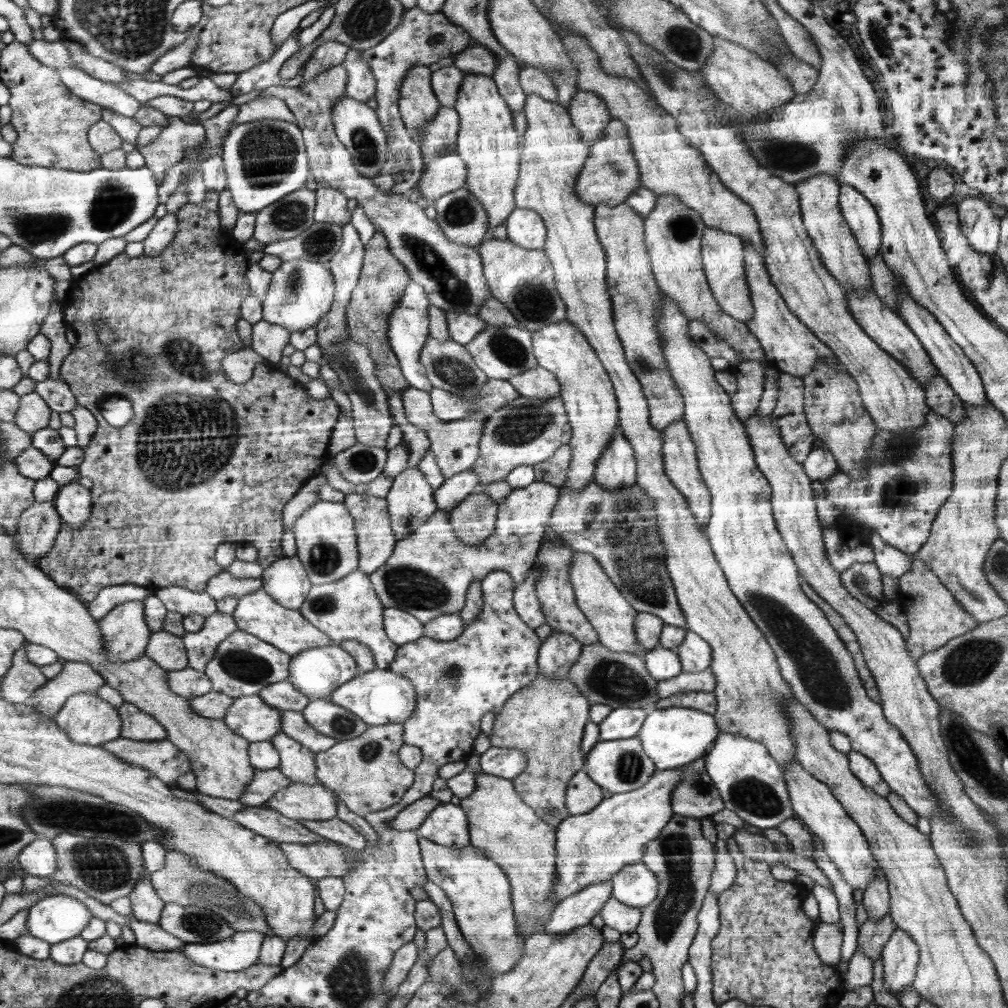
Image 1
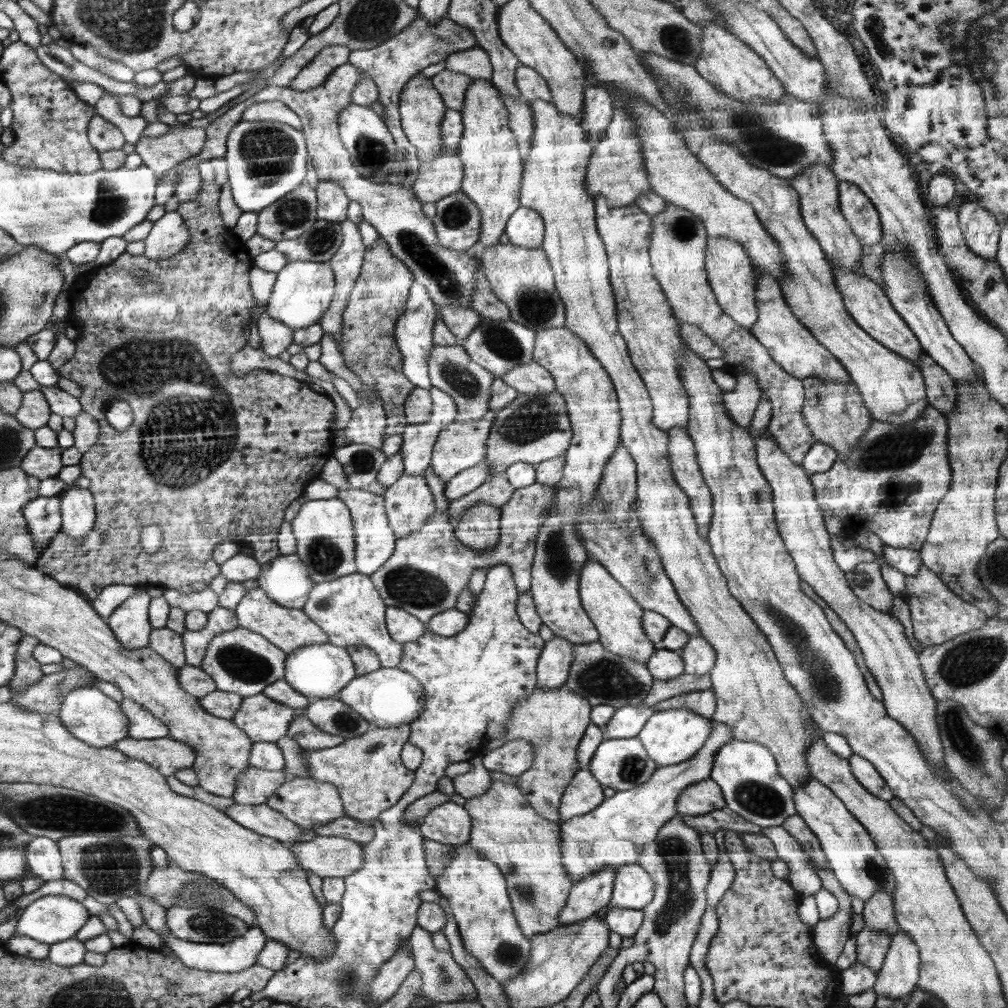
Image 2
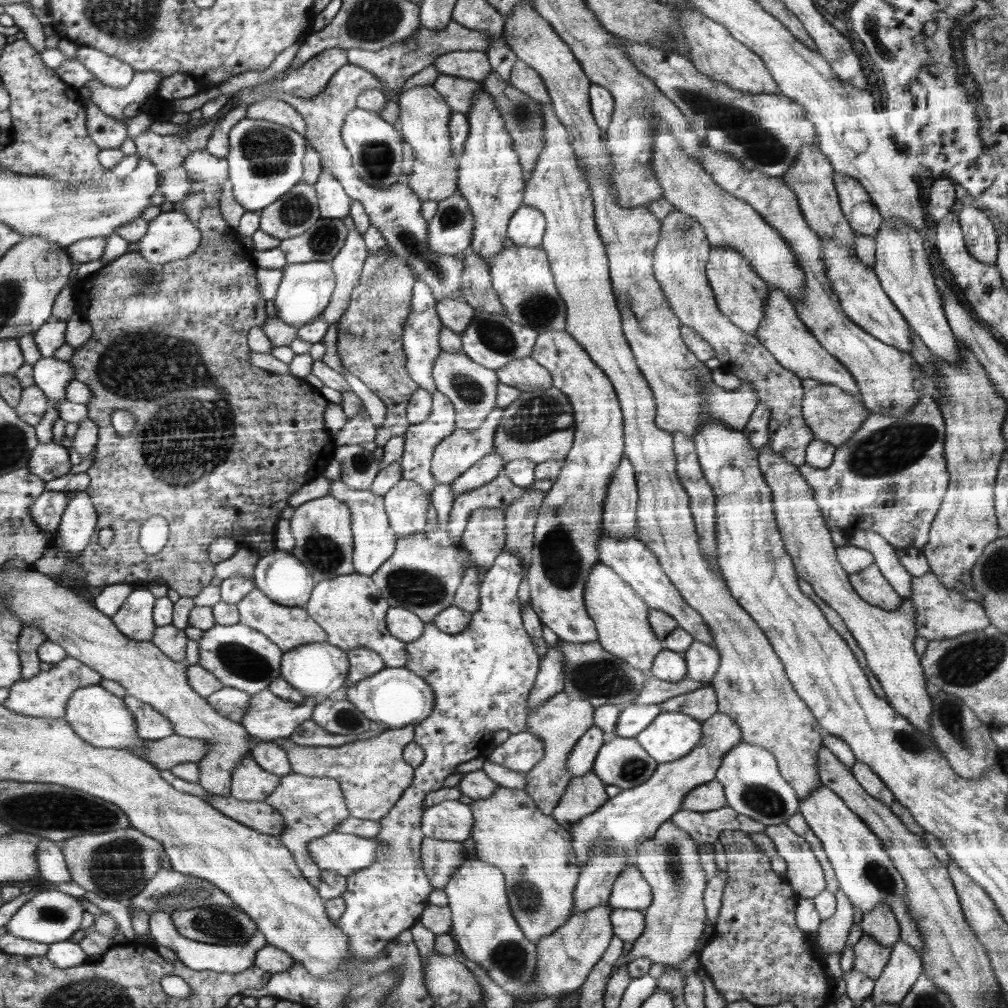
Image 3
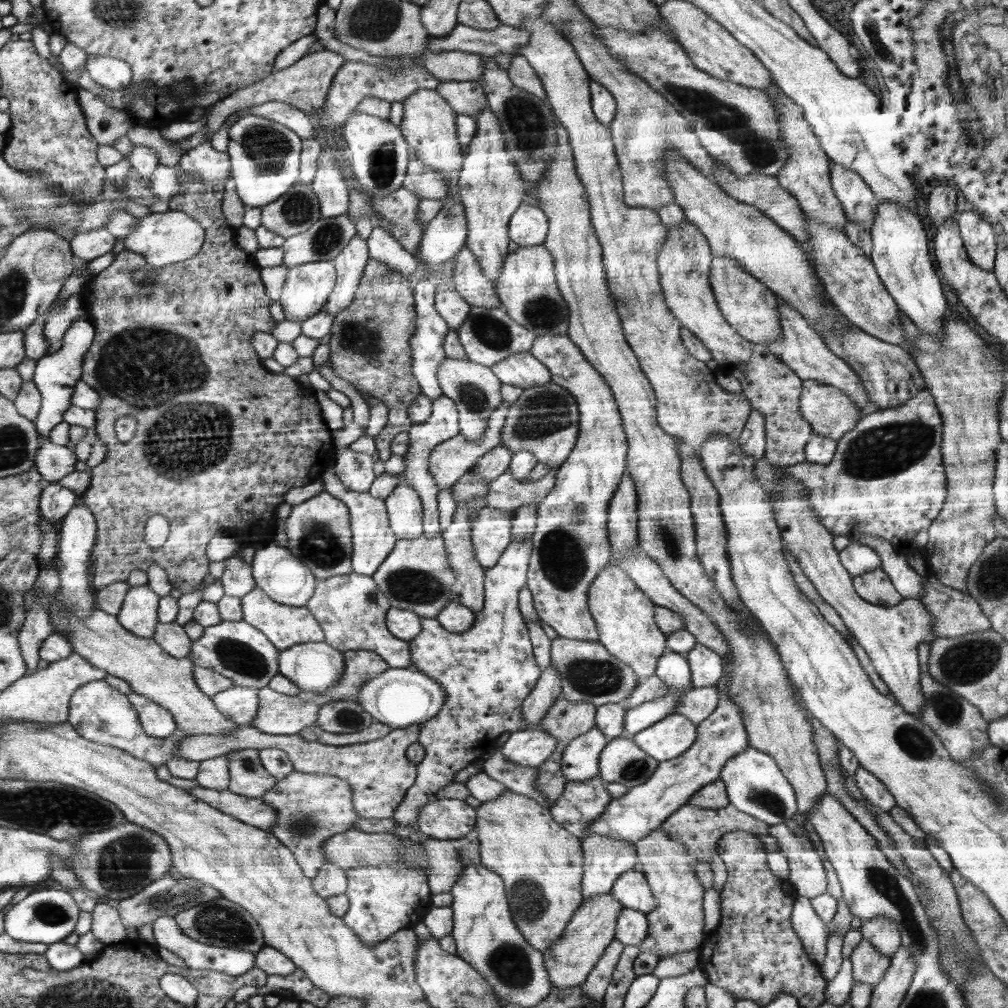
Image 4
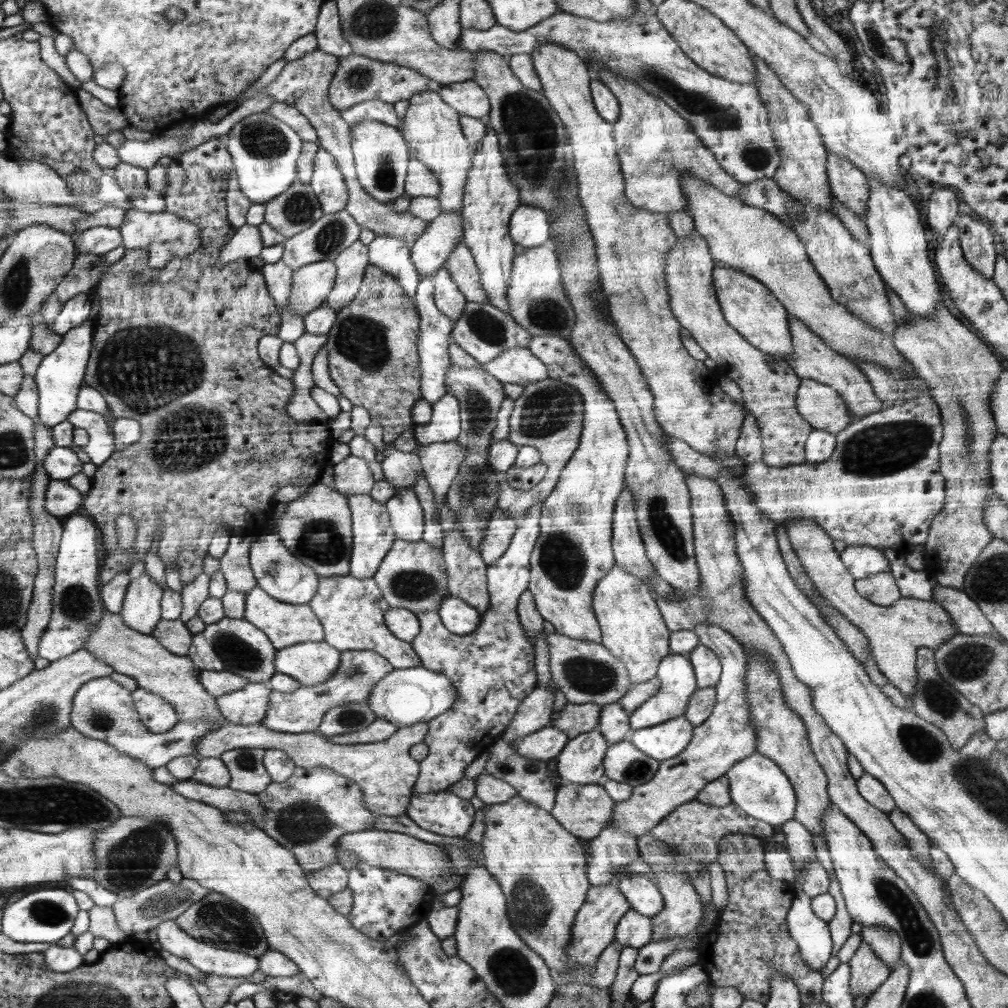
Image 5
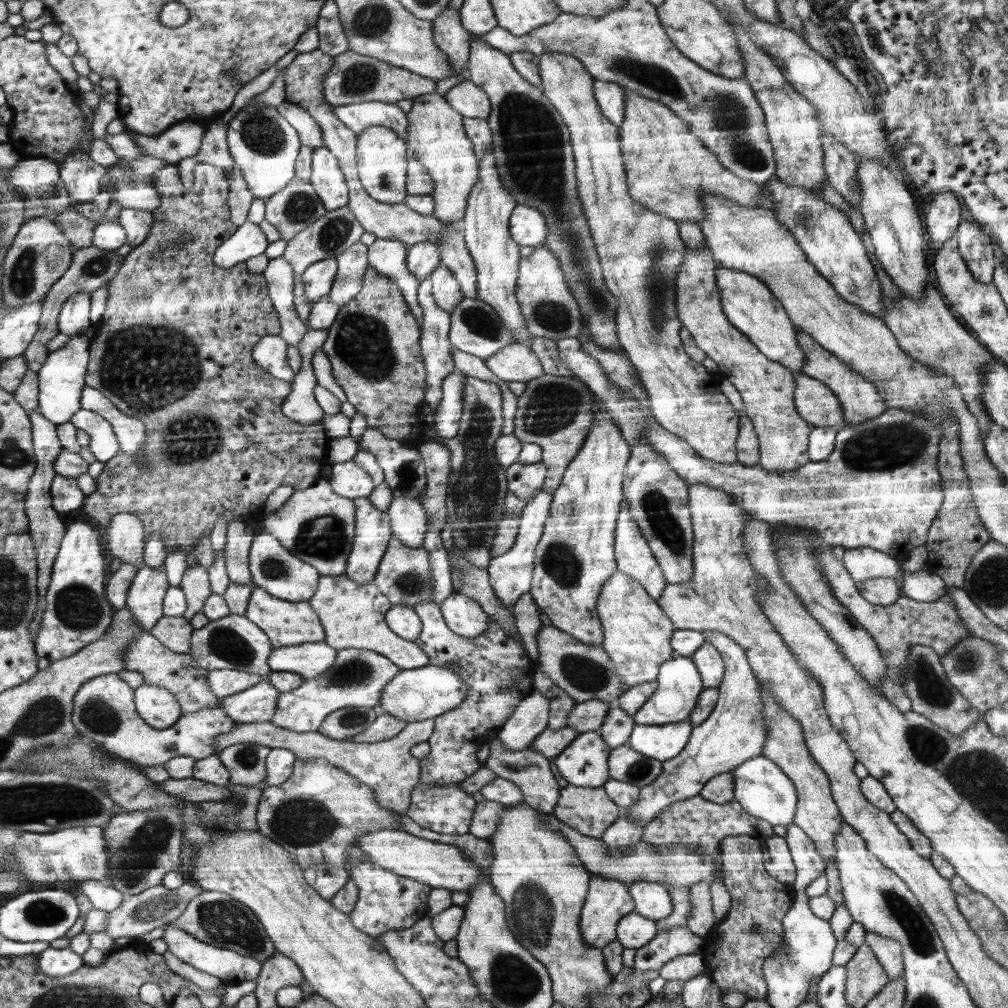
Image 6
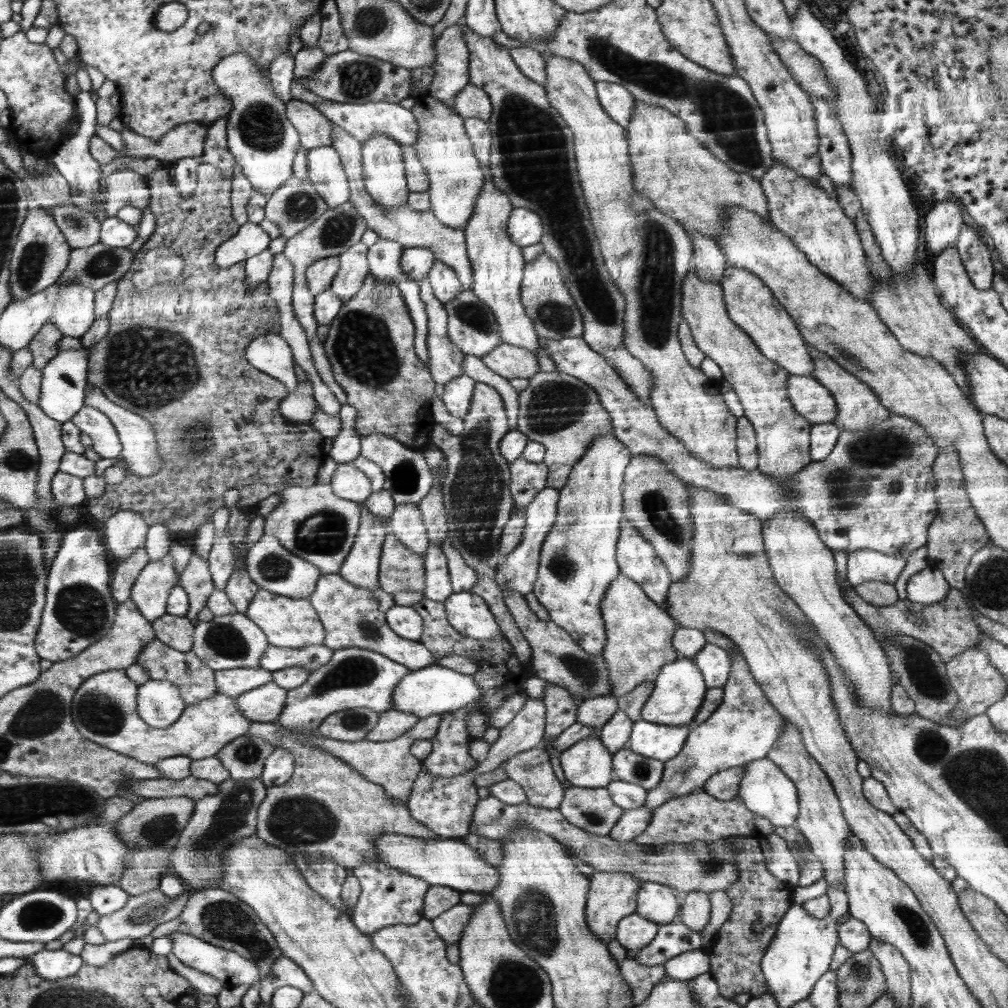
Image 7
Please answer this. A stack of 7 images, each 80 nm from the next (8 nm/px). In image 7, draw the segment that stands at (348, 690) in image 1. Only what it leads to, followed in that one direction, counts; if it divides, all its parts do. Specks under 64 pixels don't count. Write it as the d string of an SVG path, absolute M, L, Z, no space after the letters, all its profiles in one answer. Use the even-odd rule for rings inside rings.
M436 664L414 670L402 678L394 692L392 710L404 714L418 714L419 718L428 718L433 714L450 713L462 709L464 705L475 704L483 698L482 687L476 683L474 675L458 673L450 668Z

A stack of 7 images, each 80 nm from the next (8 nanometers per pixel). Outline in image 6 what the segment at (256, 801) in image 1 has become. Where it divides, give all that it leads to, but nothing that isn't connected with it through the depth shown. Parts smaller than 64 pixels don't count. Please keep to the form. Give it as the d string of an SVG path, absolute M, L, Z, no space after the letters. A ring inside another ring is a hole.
M240 743L228 746L216 754L217 762L230 772L230 784L264 788L267 777L266 758L271 753L268 746Z

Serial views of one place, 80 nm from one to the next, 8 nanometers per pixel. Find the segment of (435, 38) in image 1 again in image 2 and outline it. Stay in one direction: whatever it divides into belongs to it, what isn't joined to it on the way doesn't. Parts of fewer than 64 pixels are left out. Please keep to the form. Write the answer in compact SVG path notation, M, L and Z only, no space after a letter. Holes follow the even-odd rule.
M418 16L412 24L406 26L406 28L402 29L398 34L395 34L394 37L390 37L383 44L376 45L374 48L368 50L354 50L350 52L348 63L352 64L354 67L360 68L364 73L368 73L379 89L379 101L383 106L384 114L381 119L388 127L391 137L395 142L395 170L387 176L386 182L388 184L397 184L398 186L403 186L404 188L411 188L418 176L419 168L422 163L422 160L420 160L417 155L417 148L413 144L410 144L410 141L407 139L407 136L403 131L402 118L399 114L399 97L403 92L403 86L406 85L416 73L420 73L422 70L430 67L431 65L436 65L438 62L446 60L446 58L450 57L452 54L459 53L460 51L465 51L476 46L478 46L476 37L474 37L470 29L454 22L447 16L441 18L435 23L429 22L428 19L425 19L422 16Z

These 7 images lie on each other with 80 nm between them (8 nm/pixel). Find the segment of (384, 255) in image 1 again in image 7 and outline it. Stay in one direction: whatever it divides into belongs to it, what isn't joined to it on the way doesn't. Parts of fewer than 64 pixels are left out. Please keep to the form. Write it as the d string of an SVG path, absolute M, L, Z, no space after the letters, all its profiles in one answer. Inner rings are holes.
M368 276L362 289L349 302L344 302L336 319L329 325L329 334L323 343L333 370L335 381L347 395L347 404L356 408L355 428L361 436L380 433L395 438L410 448L420 426L433 426L428 404L434 394L435 379L415 351L415 324L402 292L393 283L379 282Z

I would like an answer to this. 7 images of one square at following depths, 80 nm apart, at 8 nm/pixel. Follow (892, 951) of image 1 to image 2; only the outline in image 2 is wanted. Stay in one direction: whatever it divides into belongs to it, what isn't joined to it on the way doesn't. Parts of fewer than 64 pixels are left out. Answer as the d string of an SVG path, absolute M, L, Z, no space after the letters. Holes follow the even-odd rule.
M898 931L891 938L883 965L877 972L877 996L906 999L915 989L921 960L918 945L910 935Z

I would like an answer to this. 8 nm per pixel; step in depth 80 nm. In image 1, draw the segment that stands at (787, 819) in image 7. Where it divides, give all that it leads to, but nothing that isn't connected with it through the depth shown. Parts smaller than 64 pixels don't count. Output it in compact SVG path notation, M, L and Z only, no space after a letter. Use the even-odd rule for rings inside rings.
M720 732L706 759L706 773L717 786L725 810L734 812L746 823L763 830L774 828L796 816L783 772L760 742Z

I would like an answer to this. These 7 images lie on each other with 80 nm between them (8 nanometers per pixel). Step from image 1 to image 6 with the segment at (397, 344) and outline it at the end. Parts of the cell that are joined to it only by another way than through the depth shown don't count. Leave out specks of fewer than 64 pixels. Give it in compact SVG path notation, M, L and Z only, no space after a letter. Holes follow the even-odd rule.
M429 277L419 282L417 298L418 305L423 308L424 315L422 337L420 338L419 345L426 373L426 386L428 386L426 388L426 402L428 402L429 409L435 414L442 400L443 381L457 371L454 359L455 348L450 340L451 313L436 303L434 287L431 285L431 279Z

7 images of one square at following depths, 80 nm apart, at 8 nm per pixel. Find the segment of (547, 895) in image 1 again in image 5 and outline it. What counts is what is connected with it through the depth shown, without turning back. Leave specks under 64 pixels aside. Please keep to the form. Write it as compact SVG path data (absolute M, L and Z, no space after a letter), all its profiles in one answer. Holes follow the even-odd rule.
M519 795L510 798L508 802L492 804L487 812L486 825L486 834L480 844L484 855L483 866L495 876L500 886L504 886L503 893L508 894L507 913L512 914L511 925L516 926L516 930L520 930L519 937L524 938L523 941L528 942L528 946L546 960L547 965L551 967L551 975L557 987L576 983L586 983L591 986L596 974L595 967L571 964L570 955L567 954L567 946L572 942L575 918L592 887L587 874L587 856L579 838L550 812L527 802Z

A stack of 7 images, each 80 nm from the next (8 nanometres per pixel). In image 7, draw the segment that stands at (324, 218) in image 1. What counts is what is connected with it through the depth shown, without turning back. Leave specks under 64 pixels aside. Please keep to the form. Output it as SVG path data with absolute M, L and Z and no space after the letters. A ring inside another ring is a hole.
M319 146L307 151L307 178L330 208L350 201L350 182L342 157L334 147Z

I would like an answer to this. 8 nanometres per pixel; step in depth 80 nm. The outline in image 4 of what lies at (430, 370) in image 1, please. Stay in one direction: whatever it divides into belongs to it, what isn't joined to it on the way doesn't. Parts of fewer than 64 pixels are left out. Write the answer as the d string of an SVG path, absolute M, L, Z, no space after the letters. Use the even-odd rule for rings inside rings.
M448 358L438 366L436 376L446 396L459 408L459 432L466 440L475 441L486 433L491 414L503 405L502 383L491 367L468 359Z

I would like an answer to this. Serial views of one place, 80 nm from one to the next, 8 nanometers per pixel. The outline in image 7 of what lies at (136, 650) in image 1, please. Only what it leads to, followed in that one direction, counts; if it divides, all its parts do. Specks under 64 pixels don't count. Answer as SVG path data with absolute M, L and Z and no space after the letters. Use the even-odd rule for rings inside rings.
M169 554L149 562L140 571L132 587L130 598L138 603L138 609L150 623L167 613L168 598L179 580L173 564Z

